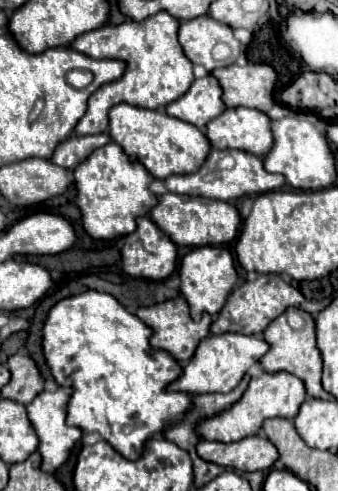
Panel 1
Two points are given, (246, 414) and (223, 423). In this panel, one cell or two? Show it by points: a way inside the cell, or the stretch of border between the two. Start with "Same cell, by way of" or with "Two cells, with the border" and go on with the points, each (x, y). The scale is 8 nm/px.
Same cell, by way of (235, 422)

